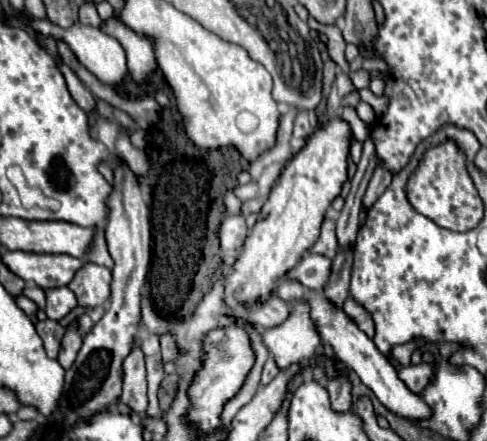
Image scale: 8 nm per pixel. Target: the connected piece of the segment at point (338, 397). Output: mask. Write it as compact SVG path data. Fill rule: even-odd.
M338 376L334 380L328 380L326 390L330 394L330 404L332 404L334 412L348 412L352 408L350 382L346 376Z

